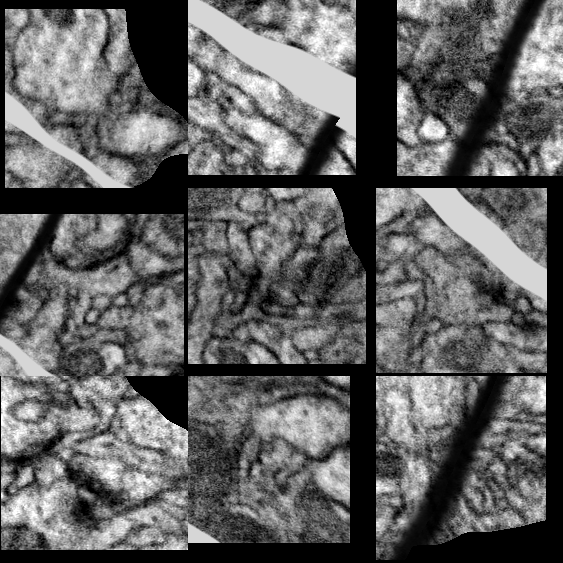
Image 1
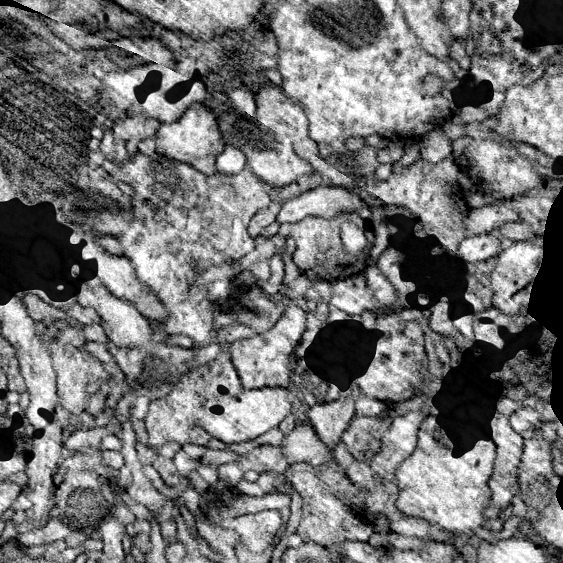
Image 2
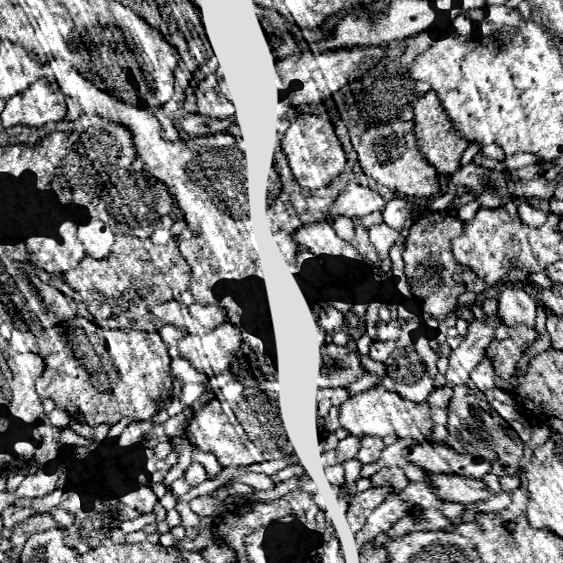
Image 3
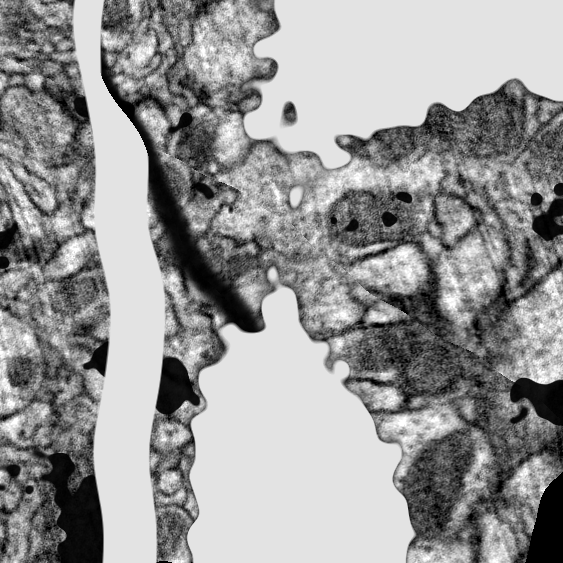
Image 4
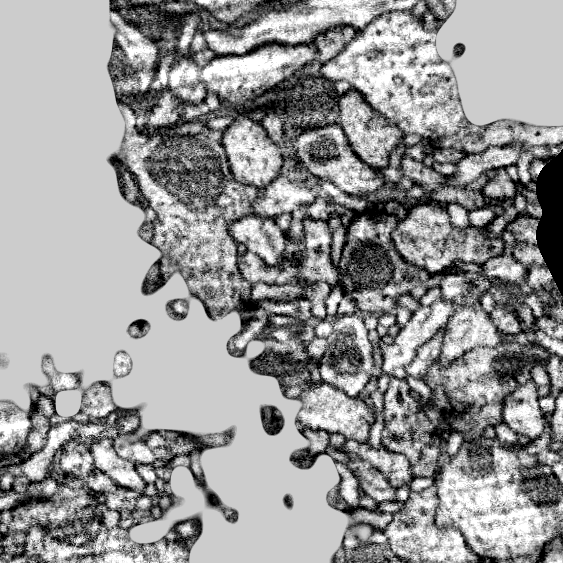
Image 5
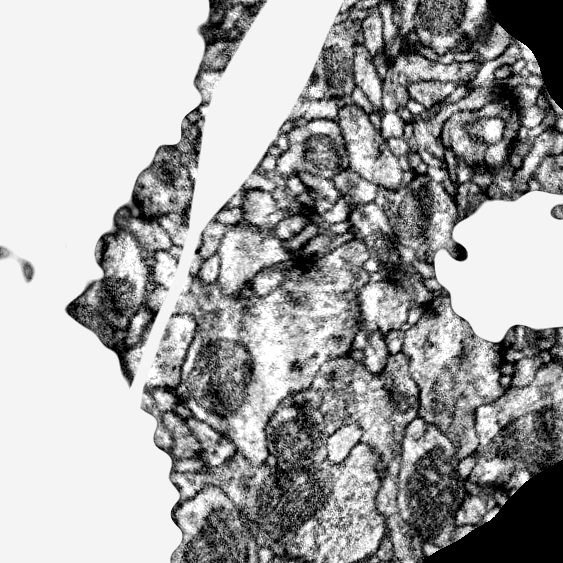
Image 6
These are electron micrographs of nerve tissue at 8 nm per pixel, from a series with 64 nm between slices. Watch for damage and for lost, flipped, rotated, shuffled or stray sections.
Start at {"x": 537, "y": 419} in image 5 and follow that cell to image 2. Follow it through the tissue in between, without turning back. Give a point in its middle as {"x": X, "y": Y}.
{"x": 509, "y": 451}

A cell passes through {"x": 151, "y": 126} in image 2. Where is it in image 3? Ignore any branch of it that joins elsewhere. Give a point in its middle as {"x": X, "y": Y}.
{"x": 211, "y": 103}

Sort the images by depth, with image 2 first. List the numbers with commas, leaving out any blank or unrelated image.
2, 1, 4, 6, 3, 5

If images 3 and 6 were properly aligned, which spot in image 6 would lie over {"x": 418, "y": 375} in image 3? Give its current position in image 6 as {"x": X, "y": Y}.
{"x": 317, "y": 142}

